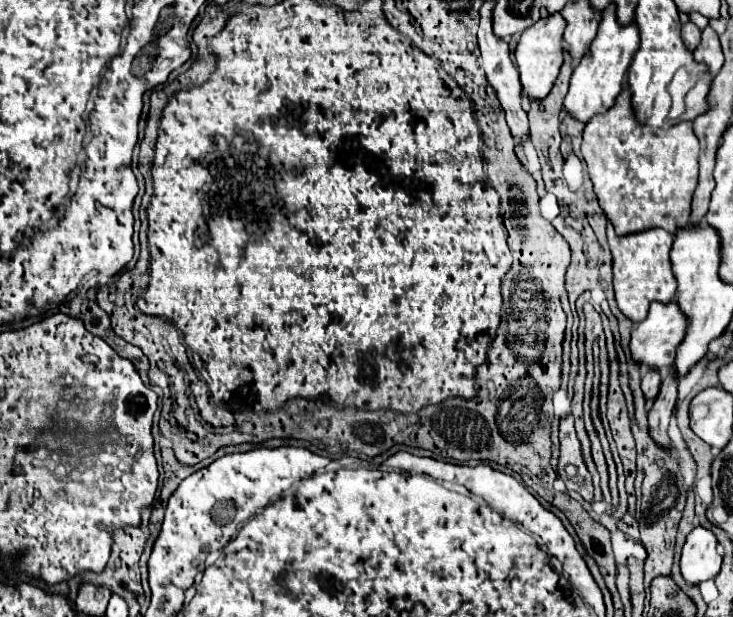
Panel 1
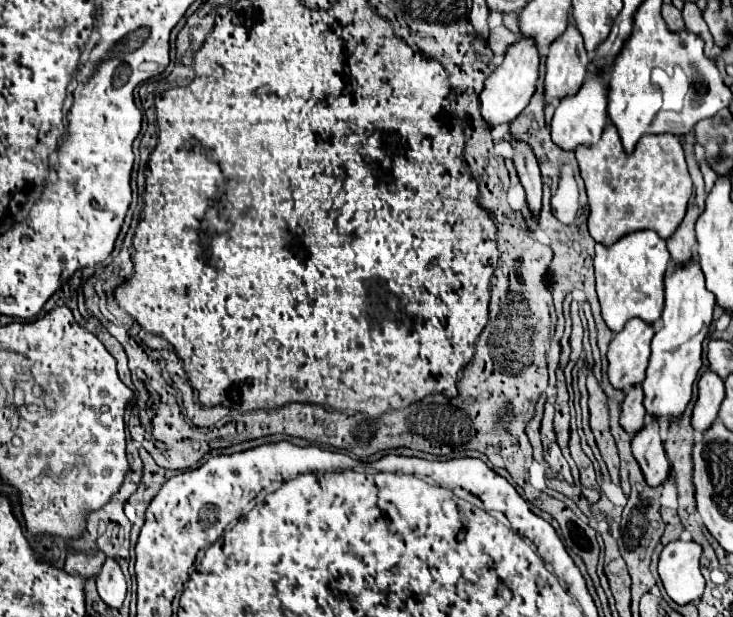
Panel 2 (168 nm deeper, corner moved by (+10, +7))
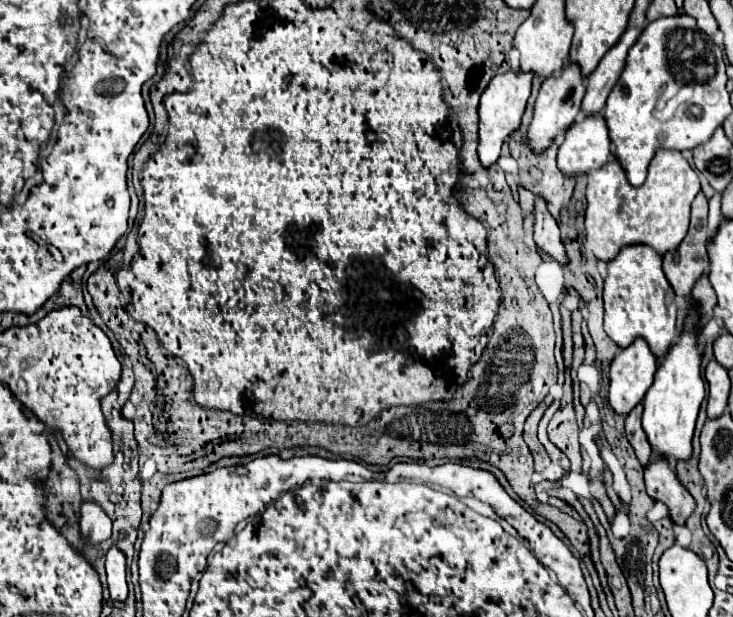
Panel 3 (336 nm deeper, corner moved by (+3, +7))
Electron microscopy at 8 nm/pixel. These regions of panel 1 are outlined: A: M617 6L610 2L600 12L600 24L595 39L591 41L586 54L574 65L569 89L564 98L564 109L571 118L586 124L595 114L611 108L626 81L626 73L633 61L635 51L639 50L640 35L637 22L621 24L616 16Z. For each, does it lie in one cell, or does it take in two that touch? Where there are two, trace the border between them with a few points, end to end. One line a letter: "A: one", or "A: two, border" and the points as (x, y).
A: one

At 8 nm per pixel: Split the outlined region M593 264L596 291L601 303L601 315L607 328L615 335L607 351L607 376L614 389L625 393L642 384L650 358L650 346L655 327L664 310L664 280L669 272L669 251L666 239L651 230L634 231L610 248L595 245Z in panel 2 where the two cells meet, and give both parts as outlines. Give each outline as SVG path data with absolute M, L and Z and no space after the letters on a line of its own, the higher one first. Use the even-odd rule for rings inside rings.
M651 230L634 231L610 248L596 244L594 250L596 291L607 328L614 334L620 333L633 318L656 327L664 310L664 280L670 269L666 239L661 239Z
M639 318L627 321L624 329L616 333L607 351L607 376L614 389L625 393L642 384L650 358L650 346L655 327Z

